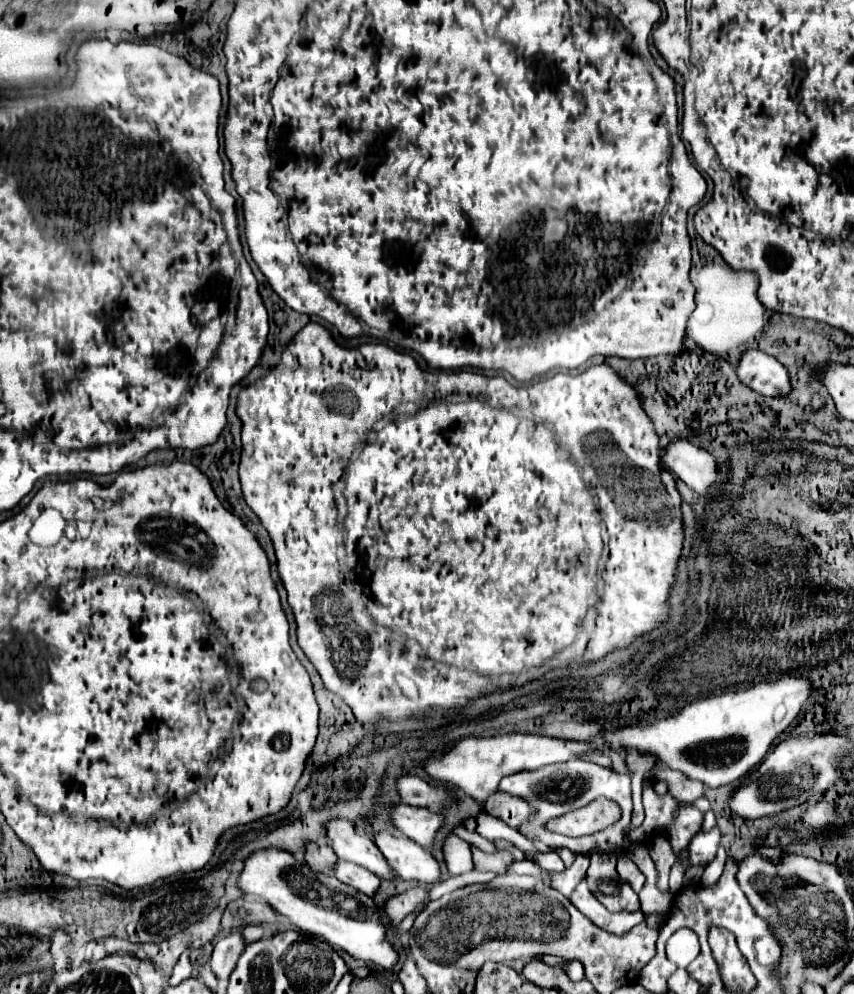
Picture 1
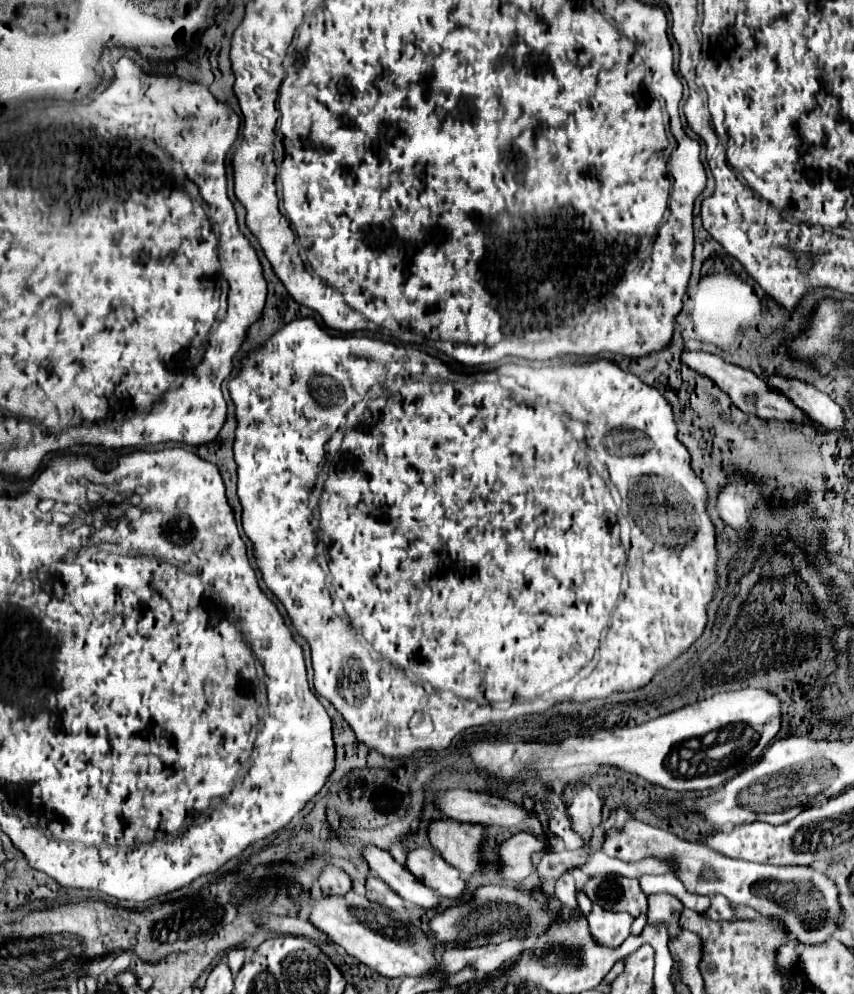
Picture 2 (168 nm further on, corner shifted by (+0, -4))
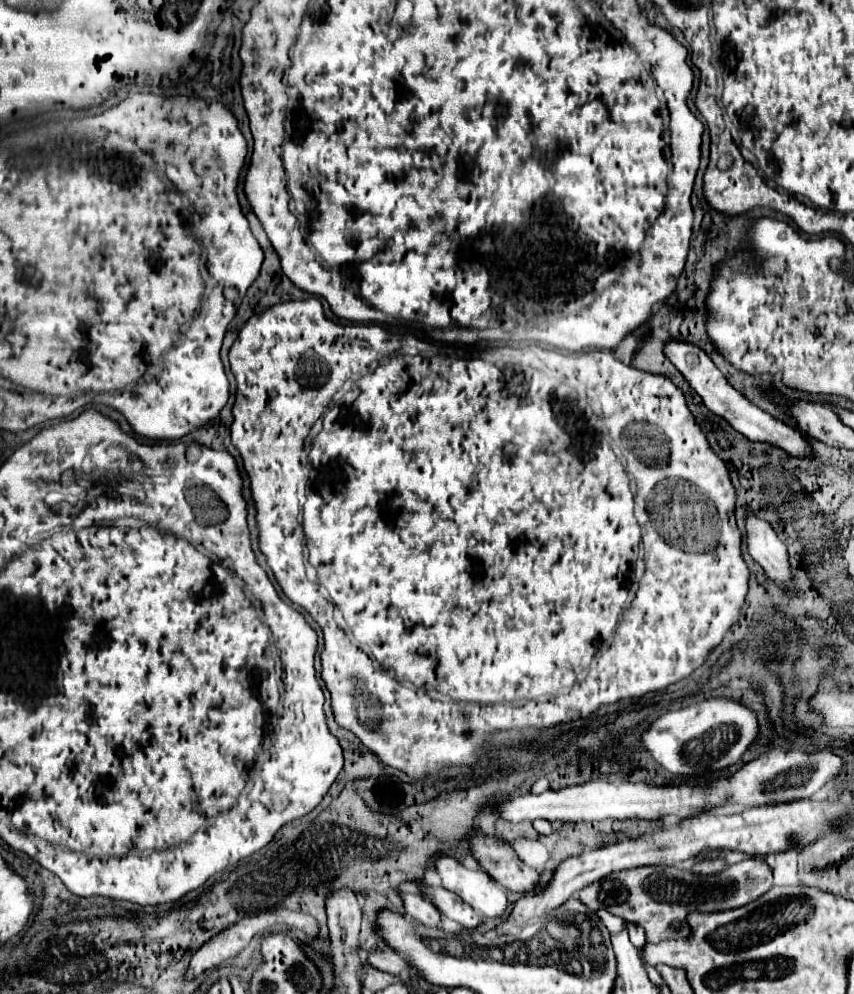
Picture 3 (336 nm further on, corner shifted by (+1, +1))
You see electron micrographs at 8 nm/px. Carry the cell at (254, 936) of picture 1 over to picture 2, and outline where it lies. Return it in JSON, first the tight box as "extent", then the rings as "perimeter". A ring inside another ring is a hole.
{"extent":[227,947,245,975],"perimeter":[[[240,947],[232,949],[229,954],[227,954],[228,965],[233,975],[236,975],[236,973],[242,968],[244,964],[244,955],[245,949]]]}

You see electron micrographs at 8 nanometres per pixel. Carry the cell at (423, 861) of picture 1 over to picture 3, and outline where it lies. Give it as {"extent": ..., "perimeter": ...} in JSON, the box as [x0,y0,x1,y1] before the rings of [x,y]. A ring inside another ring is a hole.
{"extent":[435,856,507,920],"perimeter":[[[441,856],[435,862],[435,868],[443,886],[461,896],[481,916],[499,920],[507,914],[507,890],[499,886],[487,872],[483,872],[479,864],[469,865],[451,856]]]}

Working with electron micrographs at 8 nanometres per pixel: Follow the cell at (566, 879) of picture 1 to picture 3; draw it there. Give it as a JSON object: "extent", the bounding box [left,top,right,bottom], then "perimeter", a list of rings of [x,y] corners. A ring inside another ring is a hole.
{"extent":[596,909,627,934],"perimeter":[[[599,909],[596,914],[599,916],[601,923],[609,930],[611,934],[619,933],[626,928],[627,922],[624,919],[612,915],[605,909]]]}

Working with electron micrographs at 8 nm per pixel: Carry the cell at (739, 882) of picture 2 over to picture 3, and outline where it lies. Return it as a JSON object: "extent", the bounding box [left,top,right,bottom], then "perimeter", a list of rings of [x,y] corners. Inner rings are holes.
{"extent":[693,858,725,876],"perimeter":[[[715,858],[715,860],[703,860],[703,862],[699,862],[699,864],[695,864],[695,866],[693,866],[693,872],[697,870],[699,874],[709,876],[709,874],[719,872],[719,868],[723,868],[723,866],[725,866],[725,860],[723,860],[723,858]]]}

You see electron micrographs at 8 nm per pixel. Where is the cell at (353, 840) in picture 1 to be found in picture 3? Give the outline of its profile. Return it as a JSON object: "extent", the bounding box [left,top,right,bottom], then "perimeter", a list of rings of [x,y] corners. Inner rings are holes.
{"extent":[421,884,483,935],"perimeter":[[[423,884],[421,890],[441,910],[441,926],[447,934],[460,935],[464,930],[483,924],[483,916],[477,914],[469,904],[465,904],[455,892],[449,892],[445,888],[433,888],[427,884]]]}

